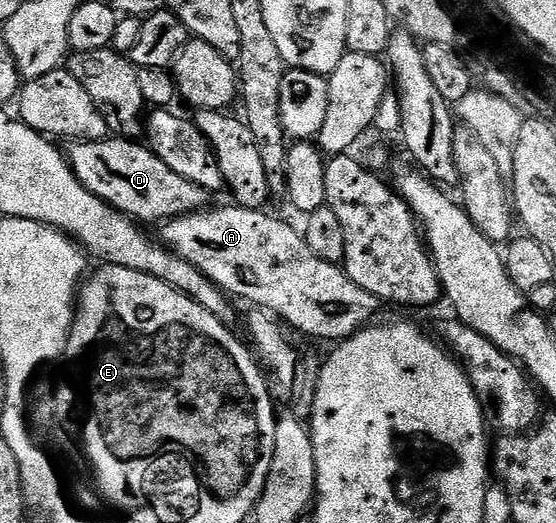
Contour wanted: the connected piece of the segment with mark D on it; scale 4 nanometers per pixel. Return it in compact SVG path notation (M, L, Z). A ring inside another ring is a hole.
M110 136L99 140L98 142L79 142L70 145L70 150L67 150L67 157L69 159L69 167L75 172L77 179L83 184L83 188L87 188L95 196L99 196L110 206L115 207L121 214L127 214L130 218L136 220L138 223L146 224L145 222L157 222L156 224L164 224L170 218L181 218L185 214L196 214L198 210L206 209L210 205L209 198L211 198L210 191L205 190L199 184L195 184L191 180L187 180L183 176L179 176L179 172L171 172L171 168L167 168L167 164L163 164L163 160L159 160L159 156L155 156L148 145L142 144L140 141L132 138L118 138Z

